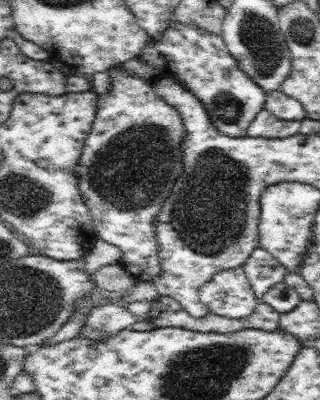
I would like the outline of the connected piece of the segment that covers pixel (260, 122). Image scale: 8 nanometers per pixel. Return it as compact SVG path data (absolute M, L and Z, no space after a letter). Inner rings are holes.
M264 108L249 125L246 136L285 138L297 134L299 132L299 126L300 121L277 118Z

